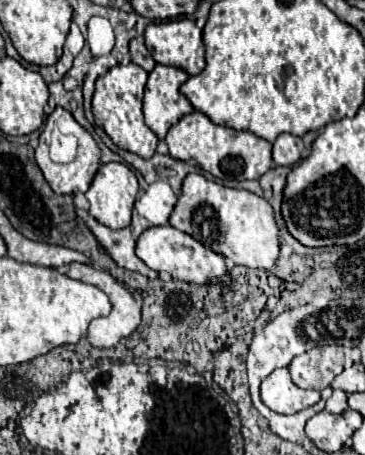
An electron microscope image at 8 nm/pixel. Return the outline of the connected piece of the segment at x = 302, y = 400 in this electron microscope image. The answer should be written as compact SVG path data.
M277 368L261 382L261 400L279 414L295 414L319 402L319 390L303 390L293 384L287 368Z

